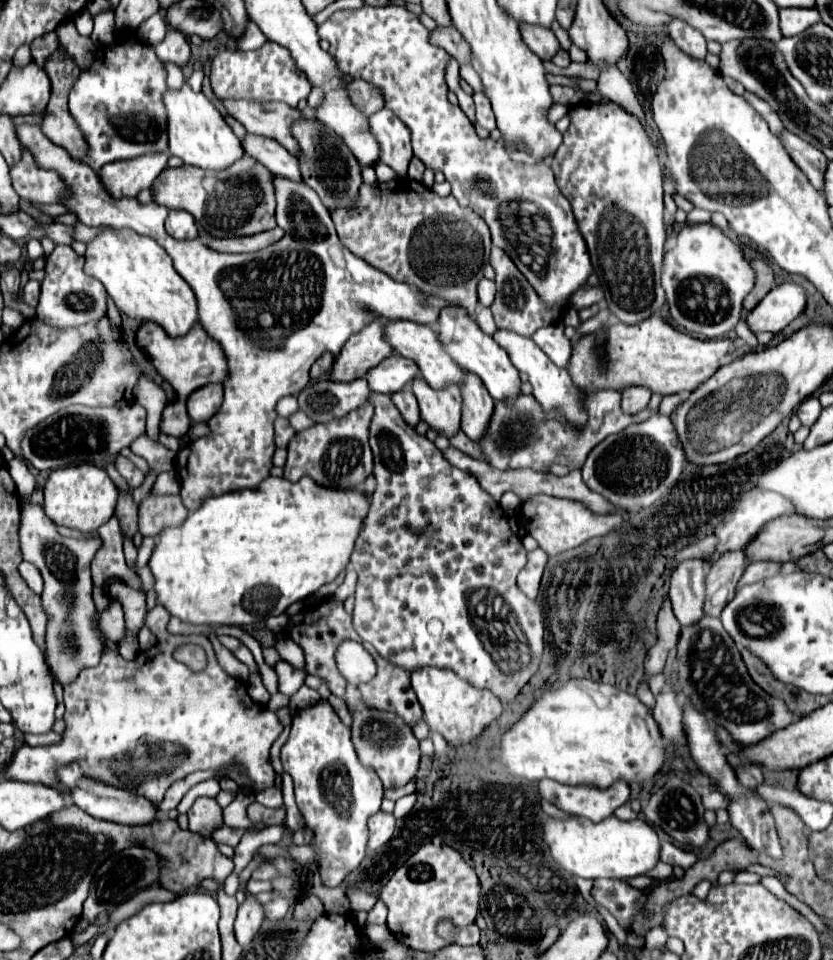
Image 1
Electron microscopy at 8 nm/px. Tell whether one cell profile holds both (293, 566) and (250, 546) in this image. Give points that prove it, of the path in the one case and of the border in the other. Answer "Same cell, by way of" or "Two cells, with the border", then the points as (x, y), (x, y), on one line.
Same cell, by way of (284, 563)

